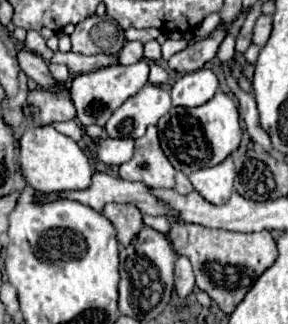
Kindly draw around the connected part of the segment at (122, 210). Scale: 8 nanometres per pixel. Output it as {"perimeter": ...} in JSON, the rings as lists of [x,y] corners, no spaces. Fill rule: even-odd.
{"perimeter":[[[112,202],[112,204],[104,206],[102,214],[116,226],[118,242],[122,246],[128,246],[144,226],[142,212],[134,204],[116,204],[116,202]]]}

